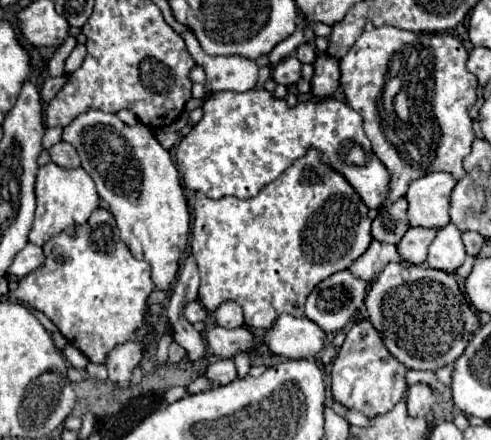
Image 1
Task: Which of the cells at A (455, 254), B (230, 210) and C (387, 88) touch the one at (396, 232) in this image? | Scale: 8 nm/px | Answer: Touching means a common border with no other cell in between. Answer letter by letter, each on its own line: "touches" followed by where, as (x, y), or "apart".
A: apart
B: touches (370, 231)
C: touches (393, 201)

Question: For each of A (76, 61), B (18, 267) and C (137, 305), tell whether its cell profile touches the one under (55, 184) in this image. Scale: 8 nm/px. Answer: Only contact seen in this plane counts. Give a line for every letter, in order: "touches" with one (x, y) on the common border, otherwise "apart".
A: apart
B: touches (34, 243)
C: touches (74, 229)

